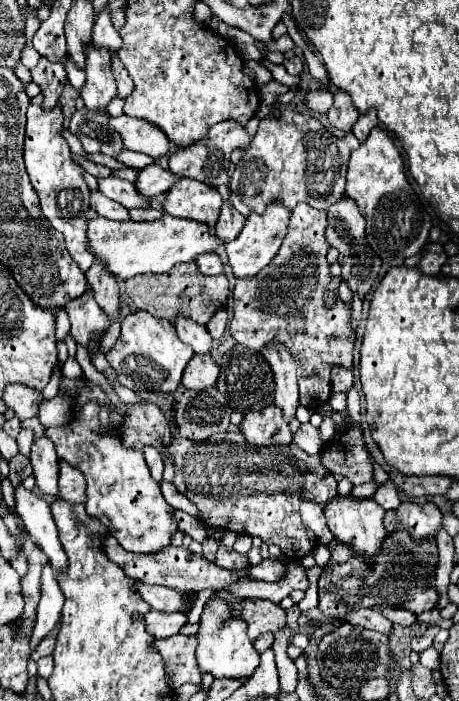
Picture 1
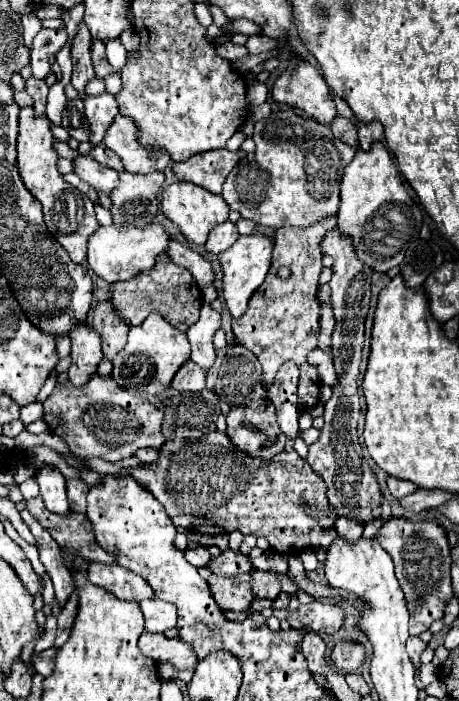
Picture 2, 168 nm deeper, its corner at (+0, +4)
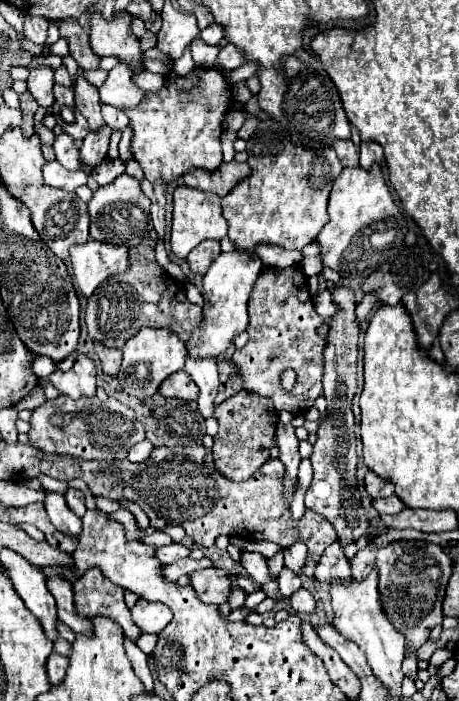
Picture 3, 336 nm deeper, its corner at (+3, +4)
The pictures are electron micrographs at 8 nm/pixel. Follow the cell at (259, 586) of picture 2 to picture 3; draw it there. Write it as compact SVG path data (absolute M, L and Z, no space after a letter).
M231 575L231 579L233 579L233 595L229 597L229 605L231 605L231 609L239 609L239 607L243 607L247 595L245 595L243 589L237 587L237 583L235 583L235 575Z

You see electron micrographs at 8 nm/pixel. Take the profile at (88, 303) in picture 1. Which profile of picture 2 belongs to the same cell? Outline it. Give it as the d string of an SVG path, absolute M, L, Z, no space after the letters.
M80 323L70 331L72 341L72 365L68 369L68 379L72 385L82 387L96 373L98 363L102 361L100 335L88 325Z

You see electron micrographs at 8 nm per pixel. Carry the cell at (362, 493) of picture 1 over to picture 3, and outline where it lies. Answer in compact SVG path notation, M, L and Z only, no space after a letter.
M337 539L333 545L329 545L317 563L315 579L319 583L347 583L351 579L351 563L345 557L345 547Z

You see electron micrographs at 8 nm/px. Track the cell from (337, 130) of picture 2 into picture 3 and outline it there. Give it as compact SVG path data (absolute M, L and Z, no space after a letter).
M335 139L333 143L335 151L337 151L337 157L341 159L343 167L355 167L359 163L359 155L357 155L357 147L351 139Z

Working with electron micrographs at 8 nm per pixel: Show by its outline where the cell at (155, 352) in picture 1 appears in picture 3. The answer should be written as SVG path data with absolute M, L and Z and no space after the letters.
M143 327L139 333L135 333L125 345L123 345L123 363L121 371L117 375L121 389L127 395L135 397L151 397L159 391L159 385L171 375L183 369L187 357L185 343L177 337L171 329L149 329Z

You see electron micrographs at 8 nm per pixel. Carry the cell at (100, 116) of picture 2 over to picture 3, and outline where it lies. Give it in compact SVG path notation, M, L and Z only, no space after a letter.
M103 125L97 131L87 133L87 137L83 139L83 145L81 145L81 159L85 165L95 167L97 163L101 163L107 157L111 133L113 133L113 129L109 125Z

